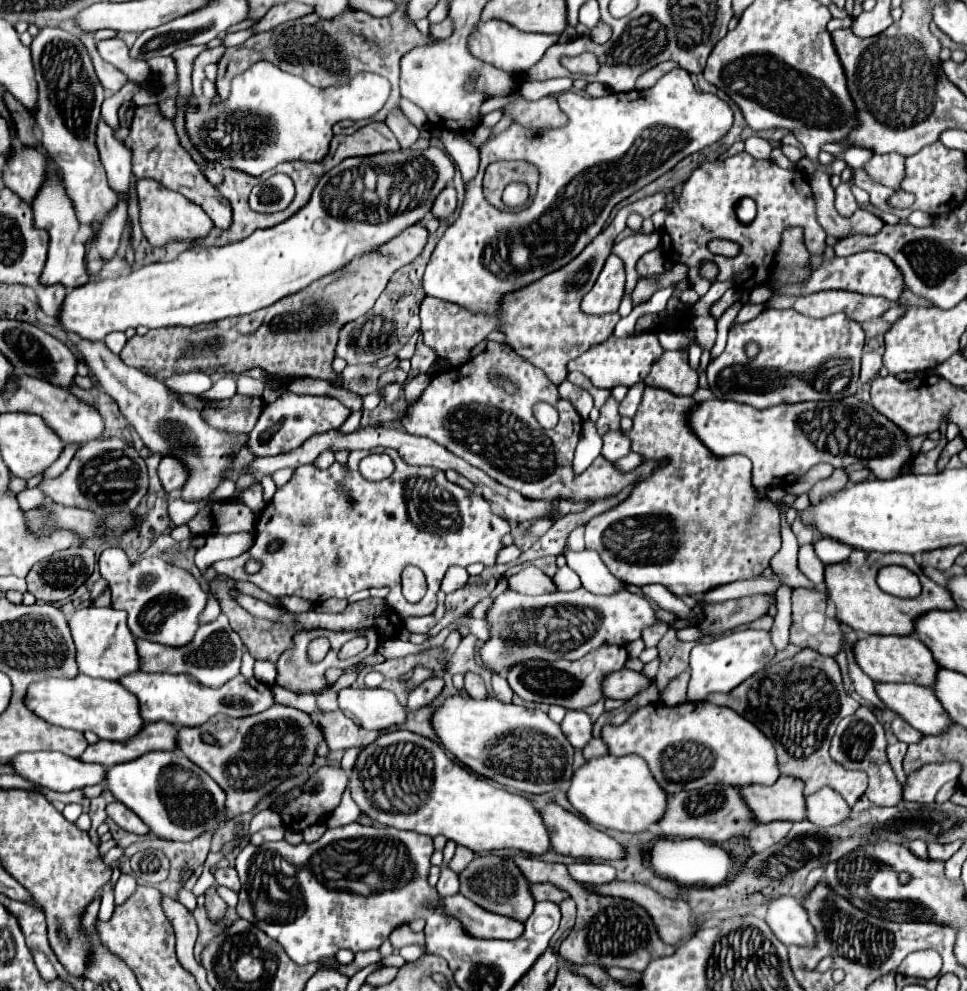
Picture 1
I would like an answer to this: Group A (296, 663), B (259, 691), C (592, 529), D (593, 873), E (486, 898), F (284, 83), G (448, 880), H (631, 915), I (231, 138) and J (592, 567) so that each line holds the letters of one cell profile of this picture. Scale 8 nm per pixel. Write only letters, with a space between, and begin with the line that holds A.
A
B
C
D
E
F I
G
H
J

